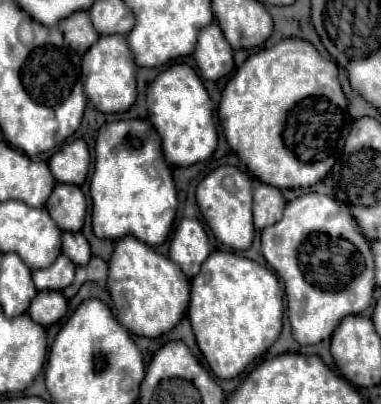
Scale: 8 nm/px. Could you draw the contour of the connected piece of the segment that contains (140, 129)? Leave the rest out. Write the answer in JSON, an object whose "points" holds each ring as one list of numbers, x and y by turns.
{"points":[[116,120,98,130,90,196,92,228,98,238,118,240,132,234,150,246,168,238,178,198,172,170,162,158,162,144,150,120]]}

